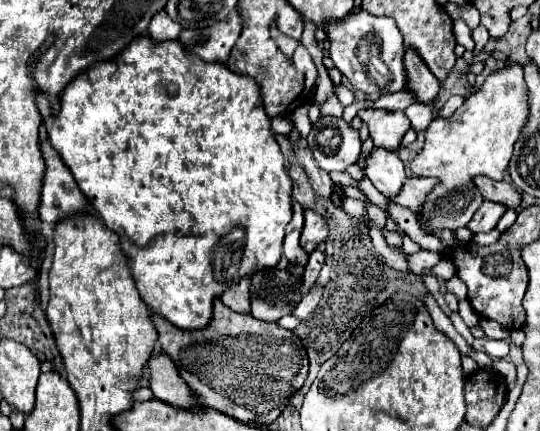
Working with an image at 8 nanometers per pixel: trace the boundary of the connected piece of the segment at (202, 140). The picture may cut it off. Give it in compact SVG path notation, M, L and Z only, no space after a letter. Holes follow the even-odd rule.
M138 36L114 60L100 62L82 76L76 76L64 88L60 96L60 110L54 116L50 114L44 96L38 96L38 108L44 114L52 148L60 154L60 158L64 158L64 164L70 168L76 184L90 200L94 212L98 212L102 222L120 236L120 246L130 260L132 274L136 276L136 288L154 314L166 318L182 330L206 328L212 320L214 300L220 298L230 284L238 284L256 270L270 266L274 268L280 262L284 228L292 218L292 182L284 170L284 158L270 128L270 118L264 112L256 80L228 72L228 68L222 64L204 64L200 58L190 56L190 52L186 52L178 40L164 40L156 44L148 36ZM168 86L174 86L176 90L170 92Z

